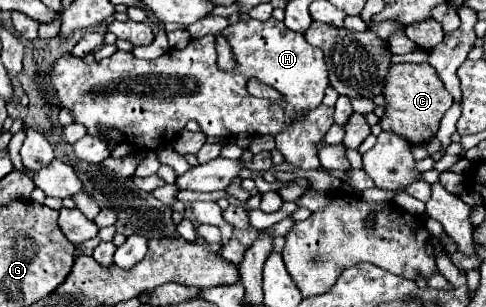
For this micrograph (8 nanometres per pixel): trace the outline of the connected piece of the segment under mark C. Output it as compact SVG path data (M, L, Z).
M394 63L386 77L384 95L388 107L386 115L380 119L382 129L394 131L396 135L412 143L430 141L438 133L440 119L452 107L452 95L446 91L444 83L430 63Z

